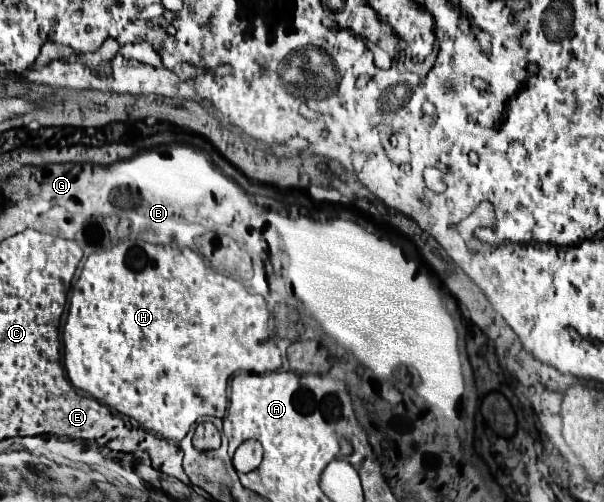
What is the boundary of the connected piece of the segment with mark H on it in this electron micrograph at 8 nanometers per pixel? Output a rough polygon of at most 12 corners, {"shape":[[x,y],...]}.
{"shape":[[189,249],[87,257],[65,369],[147,431],[281,369],[261,295]]}

